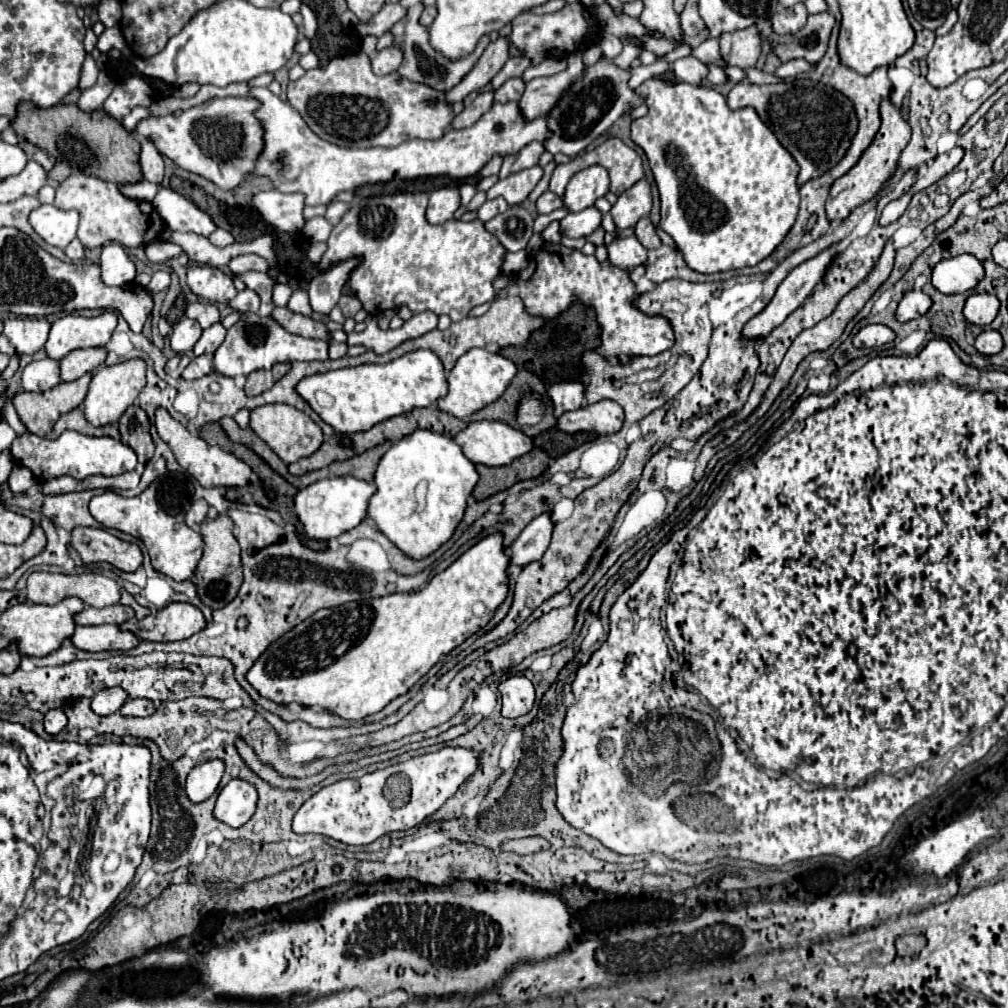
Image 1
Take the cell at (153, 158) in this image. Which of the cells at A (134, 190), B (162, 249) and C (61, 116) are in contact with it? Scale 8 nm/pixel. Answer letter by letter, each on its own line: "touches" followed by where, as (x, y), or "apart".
A: touches (152, 182)
B: apart
C: touches (139, 159)

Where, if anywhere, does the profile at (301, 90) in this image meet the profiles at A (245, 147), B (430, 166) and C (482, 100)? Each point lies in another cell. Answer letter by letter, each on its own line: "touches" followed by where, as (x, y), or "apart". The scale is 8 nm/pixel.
A: apart
B: touches (357, 147)
C: touches (456, 115)

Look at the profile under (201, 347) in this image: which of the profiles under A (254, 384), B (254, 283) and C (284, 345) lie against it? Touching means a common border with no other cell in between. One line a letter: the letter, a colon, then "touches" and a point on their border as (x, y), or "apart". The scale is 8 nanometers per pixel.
A: apart
B: apart
C: touches (221, 343)

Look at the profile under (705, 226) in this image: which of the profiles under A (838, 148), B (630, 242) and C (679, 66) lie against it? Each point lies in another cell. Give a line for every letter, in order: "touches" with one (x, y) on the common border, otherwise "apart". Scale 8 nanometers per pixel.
A: touches (772, 133)
B: apart
C: touches (688, 83)

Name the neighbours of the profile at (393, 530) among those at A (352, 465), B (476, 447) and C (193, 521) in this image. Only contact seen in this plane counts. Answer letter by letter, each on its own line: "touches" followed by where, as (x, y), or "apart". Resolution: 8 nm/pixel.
A: touches (380, 459)
B: touches (462, 451)
C: apart

